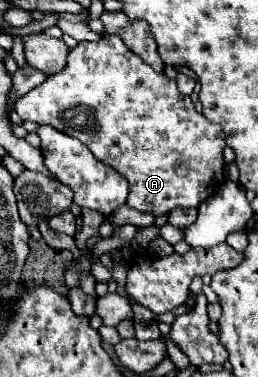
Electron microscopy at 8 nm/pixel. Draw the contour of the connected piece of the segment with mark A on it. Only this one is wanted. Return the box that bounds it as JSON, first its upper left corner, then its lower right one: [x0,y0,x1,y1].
[16,35,226,217]

